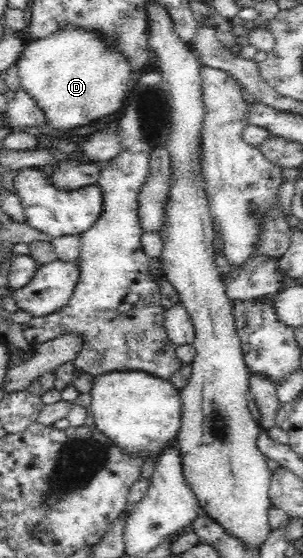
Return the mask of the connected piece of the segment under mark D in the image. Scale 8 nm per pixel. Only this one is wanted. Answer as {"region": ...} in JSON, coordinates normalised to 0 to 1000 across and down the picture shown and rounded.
{"region":[[[254,47],[205,50],[158,68],[83,73],[56,120],[69,158],[119,181],[149,220],[201,240],[409,194],[422,151],[442,136],[416,99],[370,81],[363,68]]]}

